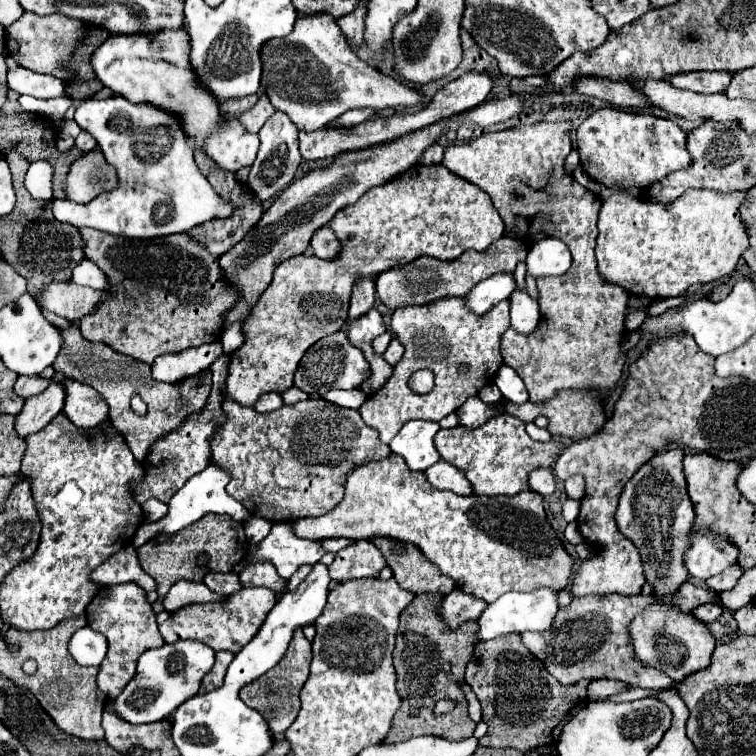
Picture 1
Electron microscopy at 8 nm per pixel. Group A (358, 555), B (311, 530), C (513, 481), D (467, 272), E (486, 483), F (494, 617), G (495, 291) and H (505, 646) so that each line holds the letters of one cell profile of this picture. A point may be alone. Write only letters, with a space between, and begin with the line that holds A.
A
B
C E
D
F
G
H

